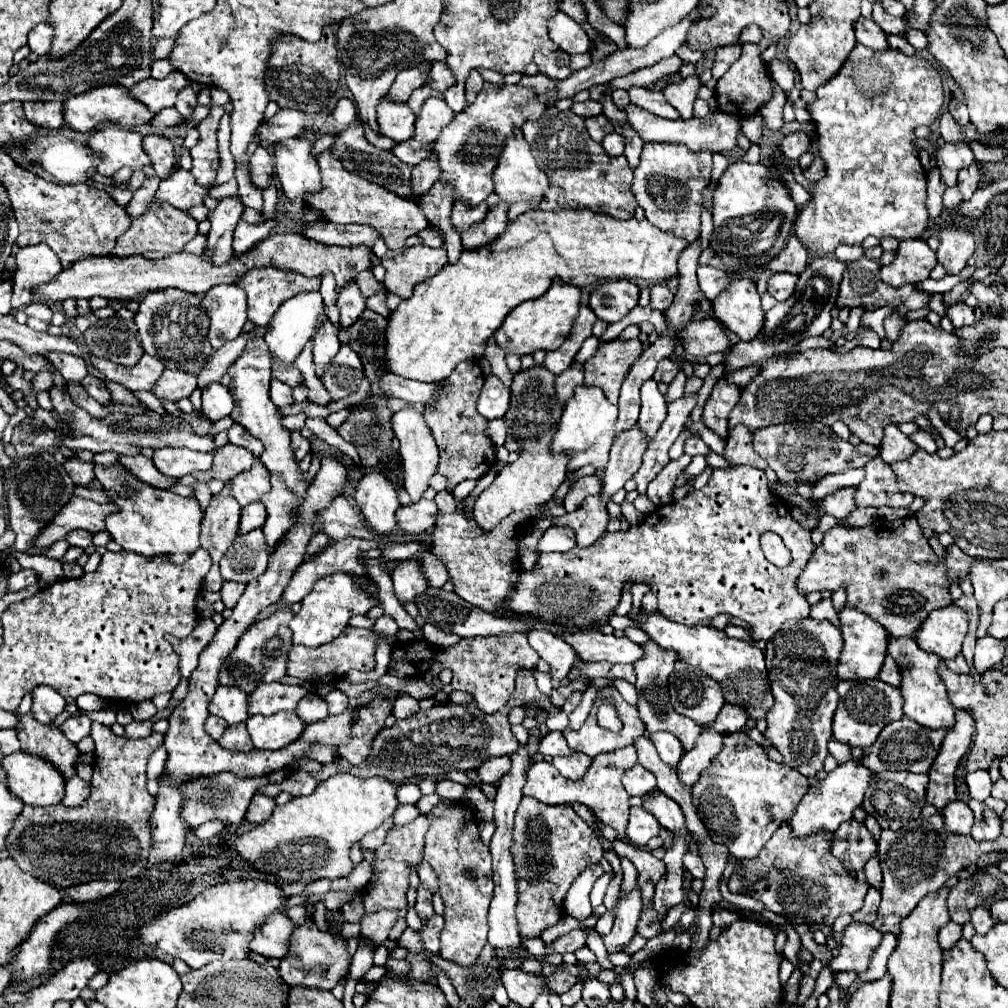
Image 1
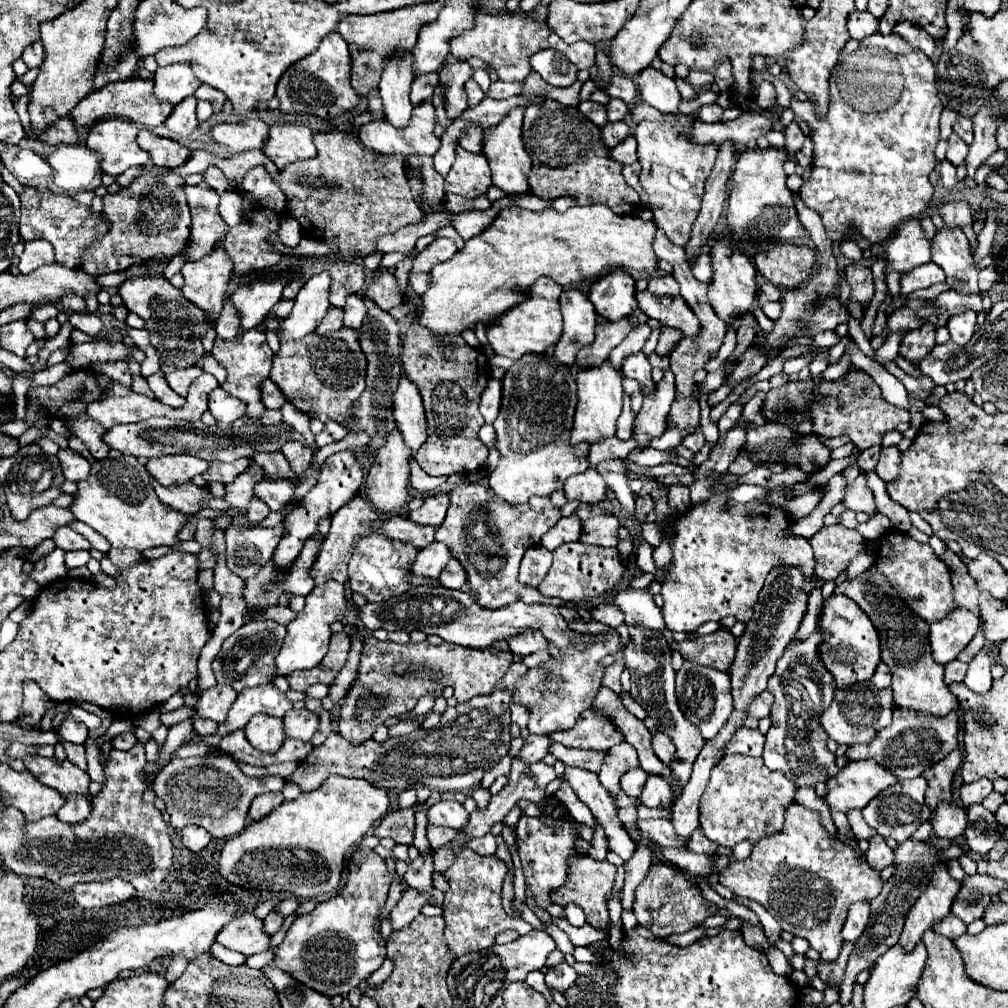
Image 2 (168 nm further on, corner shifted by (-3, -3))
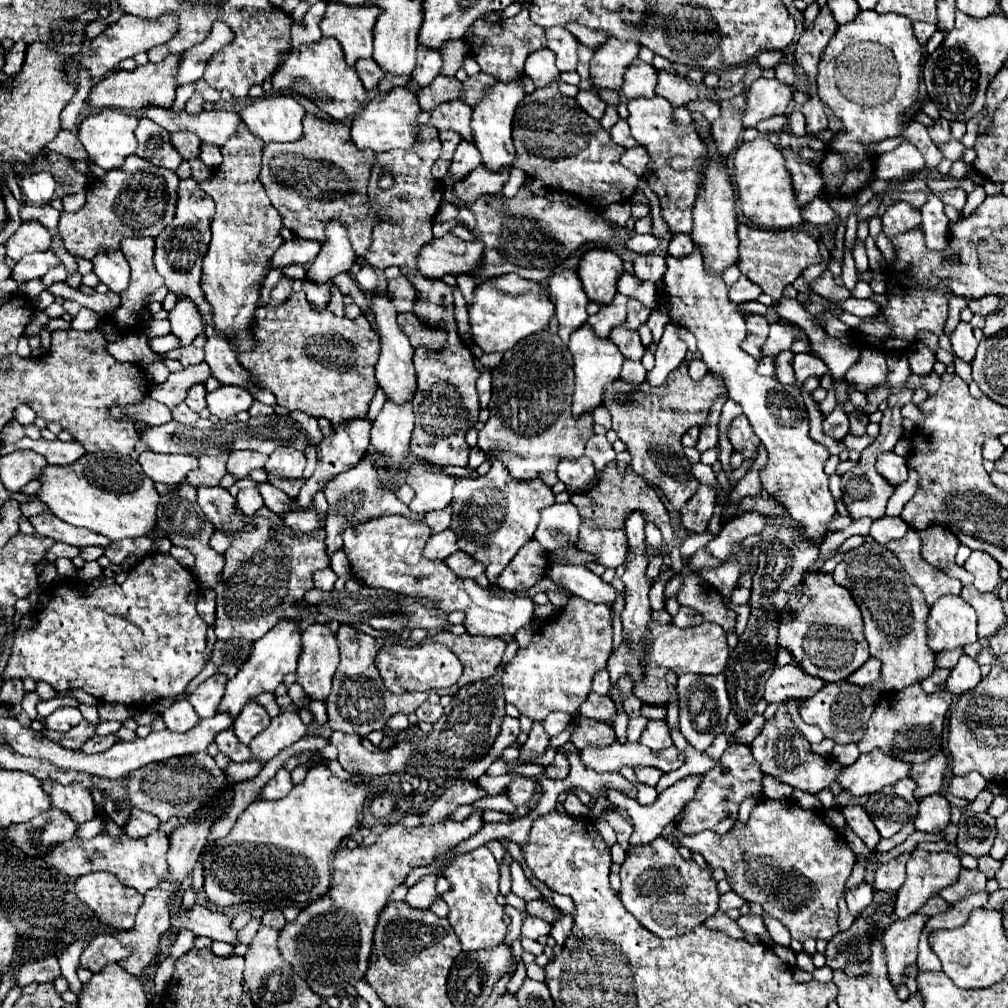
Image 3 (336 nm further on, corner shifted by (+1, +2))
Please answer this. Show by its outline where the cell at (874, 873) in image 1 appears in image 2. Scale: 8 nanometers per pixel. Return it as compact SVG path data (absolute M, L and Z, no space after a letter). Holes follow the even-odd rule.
M881 835L871 837L871 841L869 841L869 851L865 853L865 859L867 859L867 863L869 863L873 869L877 869L877 871L885 869L887 865L893 863L893 857L895 857L893 851L887 847L887 843L885 843L885 839L883 839Z

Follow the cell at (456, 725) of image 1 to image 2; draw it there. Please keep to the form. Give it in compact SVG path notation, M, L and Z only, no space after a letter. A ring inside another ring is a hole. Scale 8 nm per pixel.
M517 661L509 667L507 675L501 679L501 685L495 687L493 695L473 697L465 703L457 703L453 707L453 715L449 711L443 713L437 729L417 729L399 739L387 739L383 745L373 739L353 745L347 743L339 733L331 733L321 747L315 747L305 761L297 767L297 771L289 777L289 781L297 783L303 793L317 789L329 775L343 775L365 779L383 789L395 789L397 793L415 785L425 785L431 791L465 791L477 785L483 773L497 765L501 757L507 755L511 735L511 695L515 689L515 681L527 673L527 667Z

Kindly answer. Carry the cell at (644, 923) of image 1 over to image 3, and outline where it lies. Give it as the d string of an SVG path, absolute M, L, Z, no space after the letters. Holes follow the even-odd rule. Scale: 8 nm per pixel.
M655 838L647 846L629 848L621 864L621 902L641 922L643 928L659 938L681 936L703 924L717 912L719 892L711 876L711 866L699 868L695 862L685 862L671 842Z

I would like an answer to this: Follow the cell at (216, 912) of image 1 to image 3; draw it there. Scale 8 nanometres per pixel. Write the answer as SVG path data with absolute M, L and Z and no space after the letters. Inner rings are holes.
M97 934L85 946L79 966L91 970L93 974L99 974L107 962L119 962L129 956L131 956L131 948L123 946L113 934Z

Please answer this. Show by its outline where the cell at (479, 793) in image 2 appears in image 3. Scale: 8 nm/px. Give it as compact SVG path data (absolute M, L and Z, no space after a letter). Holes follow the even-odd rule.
M475 808L465 822L447 822L439 826L431 826L431 830L417 826L415 830L405 830L403 826L395 824L383 832L375 844L371 846L357 846L357 848L339 848L333 858L333 878L331 888L325 896L311 902L307 908L301 910L295 922L287 922L279 932L279 954L293 966L293 970L309 984L313 992L319 996L345 996L347 988L359 982L369 966L371 950L373 950L373 932L377 926L377 918L385 908L389 894L395 886L399 886L405 876L415 866L429 866L433 858L447 846L455 846L469 836L473 836L483 826L483 810Z

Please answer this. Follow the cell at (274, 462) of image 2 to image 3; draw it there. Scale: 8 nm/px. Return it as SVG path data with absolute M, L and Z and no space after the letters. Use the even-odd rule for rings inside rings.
M269 476L269 482L273 484L273 486L277 486L277 488L281 488L287 496L291 496L291 498L295 498L297 494L299 494L299 488L303 486L303 478L299 478L299 480L287 480L287 478L277 478L277 476Z

